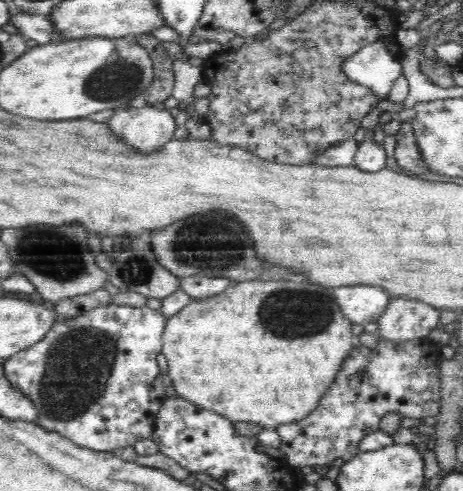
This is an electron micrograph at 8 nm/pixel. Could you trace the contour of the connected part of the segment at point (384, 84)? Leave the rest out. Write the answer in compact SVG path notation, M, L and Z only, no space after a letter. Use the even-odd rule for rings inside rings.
M382 40L366 44L342 64L342 72L350 81L367 86L378 100L387 100L394 82L403 74L398 56L392 55Z

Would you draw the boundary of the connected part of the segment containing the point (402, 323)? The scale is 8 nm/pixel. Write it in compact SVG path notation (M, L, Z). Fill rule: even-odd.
M391 298L380 314L379 331L388 341L406 342L428 338L436 328L440 310L417 299Z

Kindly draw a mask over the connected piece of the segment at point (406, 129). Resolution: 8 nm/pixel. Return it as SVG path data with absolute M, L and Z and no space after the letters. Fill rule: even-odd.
M402 122L395 136L397 142L395 159L402 170L410 175L430 172L430 167L426 160L423 160L422 152L420 152L413 126L410 123Z

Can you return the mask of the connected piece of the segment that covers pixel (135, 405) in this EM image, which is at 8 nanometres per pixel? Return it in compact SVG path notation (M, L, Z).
M116 303L97 306L88 312L81 313L80 316L57 319L53 322L48 332L45 333L43 340L37 341L33 346L18 352L10 359L6 359L3 364L3 378L34 401L35 407L38 409L38 418L34 422L42 428L48 429L50 432L57 432L69 438L74 444L84 448L95 449L98 452L133 446L138 441L152 438L157 410L160 409L161 402L166 398L166 387L163 384L160 369L156 362L158 354L163 352L161 339L166 322L167 317L163 315L160 309L150 309L146 305L134 306Z

